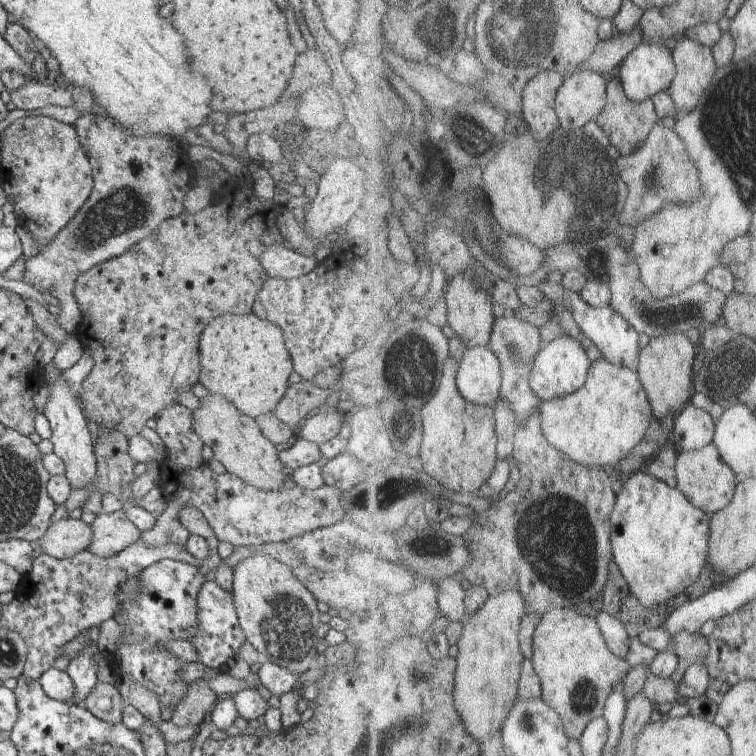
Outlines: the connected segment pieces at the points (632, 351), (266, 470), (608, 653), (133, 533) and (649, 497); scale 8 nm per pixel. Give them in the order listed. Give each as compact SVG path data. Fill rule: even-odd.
M544 280L539 287L547 294L548 298L572 308L581 327L580 333L590 336L590 339L594 340L600 350L604 352L604 356L606 356L608 361L613 361L614 364L622 364L628 367L637 366L645 347L644 344L640 343L640 336L642 334L613 305L602 307L593 306L580 292L566 288L564 282L557 284L556 282Z
M208 394L193 411L193 430L203 445L214 452L214 459L222 463L228 473L242 479L246 484L263 491L284 488L288 472L282 467L276 446L261 432L256 420L239 412L222 396Z
M556 608L544 615L536 634L536 650L533 660L544 684L544 699L565 718L566 728L572 739L582 739L594 720L605 717L610 696L618 684L625 682L634 670L628 659L618 656L609 646L608 640L597 617L584 616L572 608Z
M121 509L110 513L101 513L96 516L92 524L92 540L86 551L100 558L110 558L131 546L140 539L140 531L138 528L126 518L125 509Z
M639 472L630 478L625 479L623 491L619 494L618 505L613 515L613 544L615 549L615 562L621 565L622 571L632 586L635 593L646 608L650 609L656 604L667 603L668 600L676 596L685 595L686 590L696 584L704 572L704 568L709 567L708 562L711 559L711 537L713 536L713 515L706 512L705 509L698 507L679 487L668 484L666 480L661 480L651 473Z

